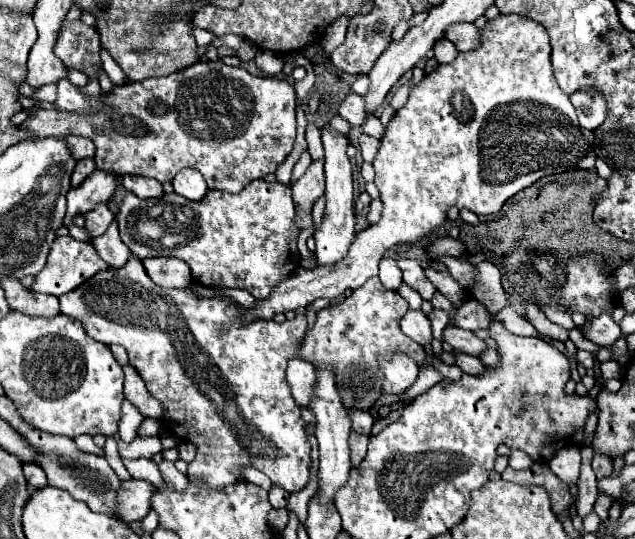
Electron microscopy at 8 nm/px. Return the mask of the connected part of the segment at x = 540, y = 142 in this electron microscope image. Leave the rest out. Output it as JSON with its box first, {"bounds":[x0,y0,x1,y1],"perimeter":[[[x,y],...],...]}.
{"bounds":[242,16,596,324],"perimeter":[[[498,16],[496,20],[488,20],[488,24],[484,26],[482,30],[482,48],[478,52],[466,52],[466,54],[458,54],[458,58],[450,64],[438,64],[438,68],[430,74],[424,76],[424,80],[412,90],[408,102],[396,112],[396,116],[388,122],[386,130],[384,130],[384,136],[380,140],[380,148],[378,148],[378,154],[374,158],[374,170],[376,170],[376,178],[374,178],[374,184],[380,192],[380,200],[384,202],[384,210],[382,210],[382,216],[380,216],[380,222],[368,226],[366,230],[358,232],[354,244],[350,246],[350,252],[346,256],[346,260],[342,260],[342,264],[338,264],[338,268],[322,268],[322,266],[316,266],[314,270],[304,270],[304,268],[298,268],[294,270],[286,280],[278,282],[272,292],[268,294],[268,298],[262,298],[262,300],[256,300],[256,304],[252,308],[242,308],[242,322],[248,324],[248,322],[254,322],[254,320],[272,320],[274,314],[278,312],[288,312],[288,310],[298,310],[298,308],[306,308],[310,302],[314,302],[316,298],[338,298],[340,294],[344,294],[346,288],[358,288],[362,286],[368,278],[376,276],[378,274],[378,262],[382,258],[382,252],[386,252],[388,248],[396,246],[396,244],[414,244],[426,236],[432,236],[434,232],[438,232],[444,222],[446,222],[446,214],[452,206],[456,206],[458,210],[466,208],[474,214],[496,214],[504,202],[508,198],[512,198],[516,192],[528,188],[530,184],[534,184],[536,180],[544,178],[544,176],[550,176],[550,174],[558,174],[558,172],[566,172],[566,170],[594,170],[596,168],[596,154],[592,152],[592,142],[594,142],[594,134],[586,128],[576,128],[578,126],[578,118],[576,118],[576,110],[570,102],[570,96],[564,94],[560,90],[560,86],[556,84],[556,78],[554,78],[554,72],[552,72],[552,64],[550,64],[550,42],[548,42],[548,36],[546,36],[546,30],[536,24],[534,20],[526,20],[522,16]]]}

